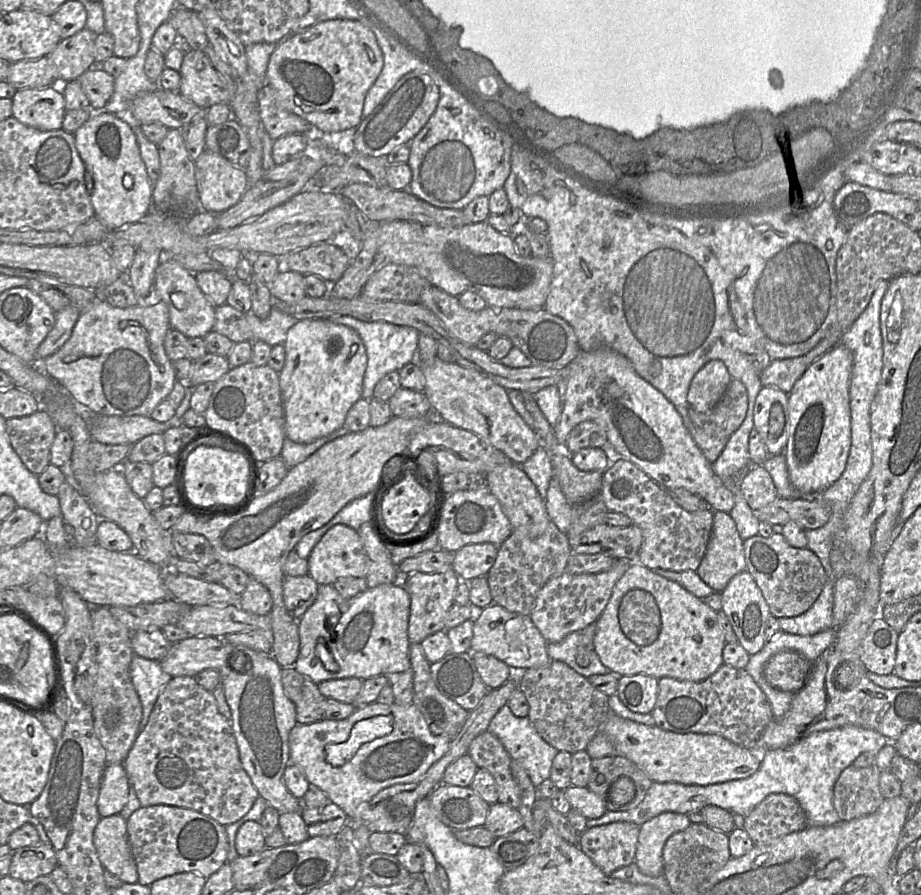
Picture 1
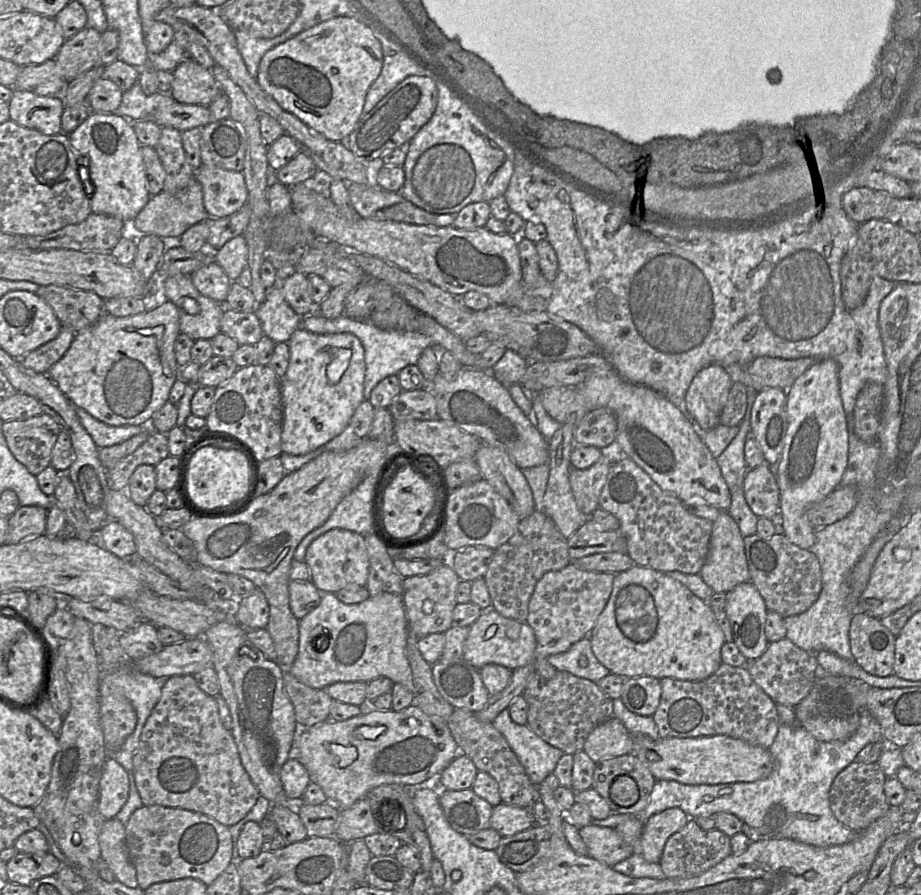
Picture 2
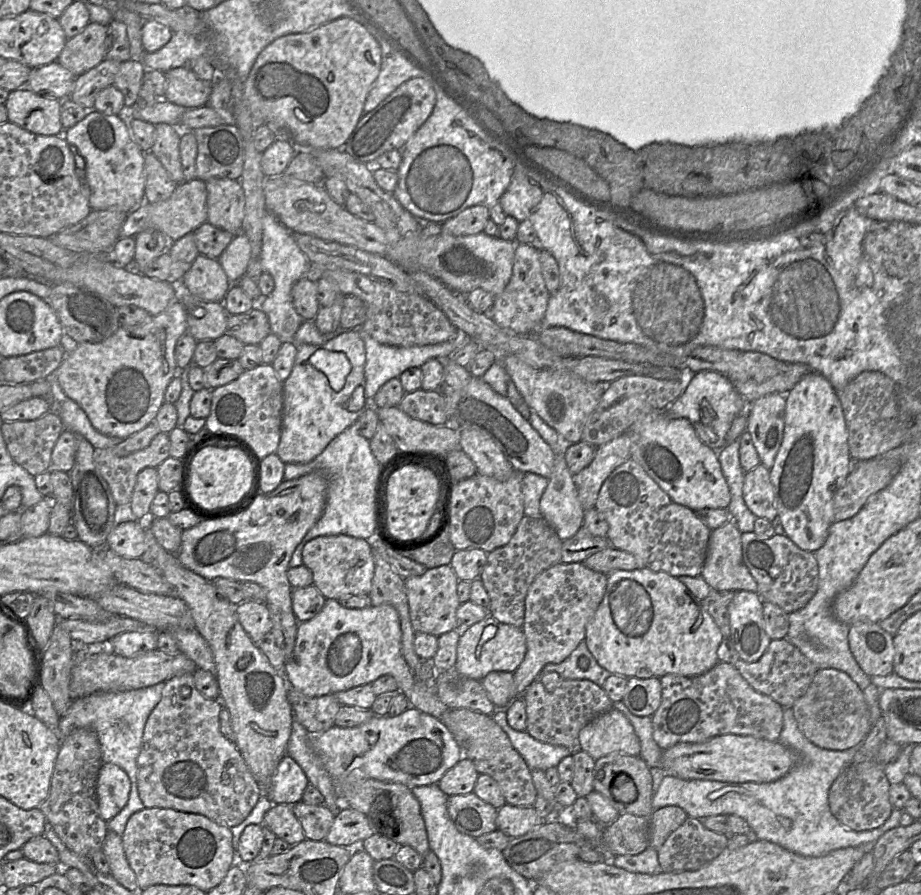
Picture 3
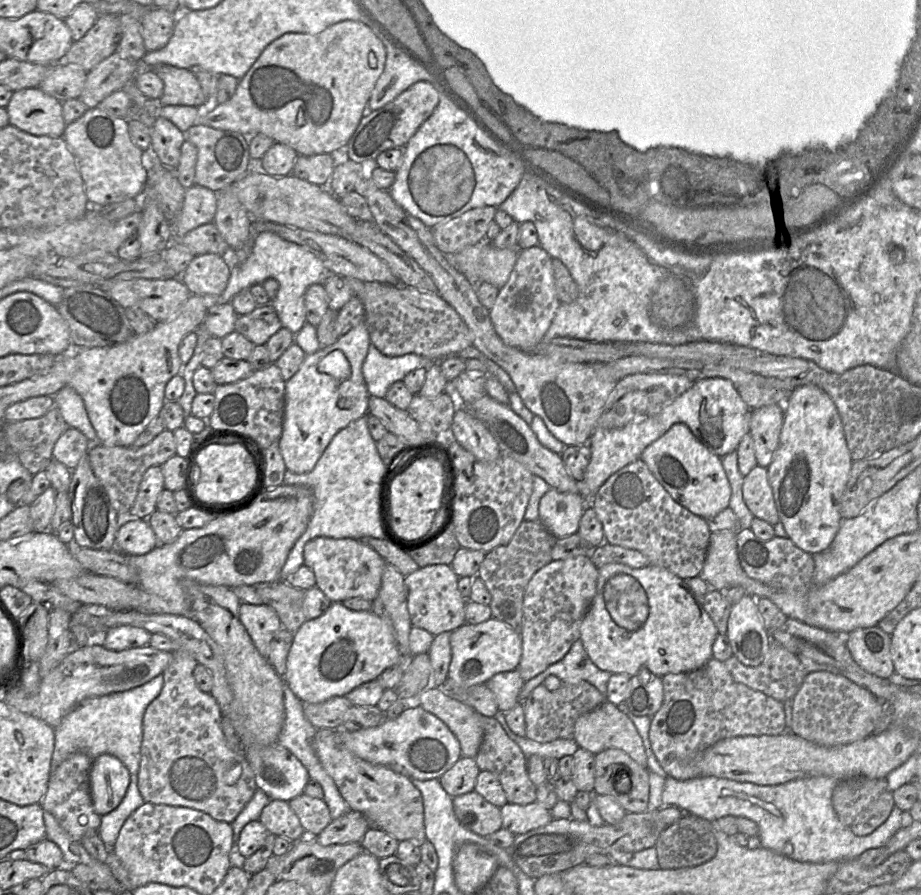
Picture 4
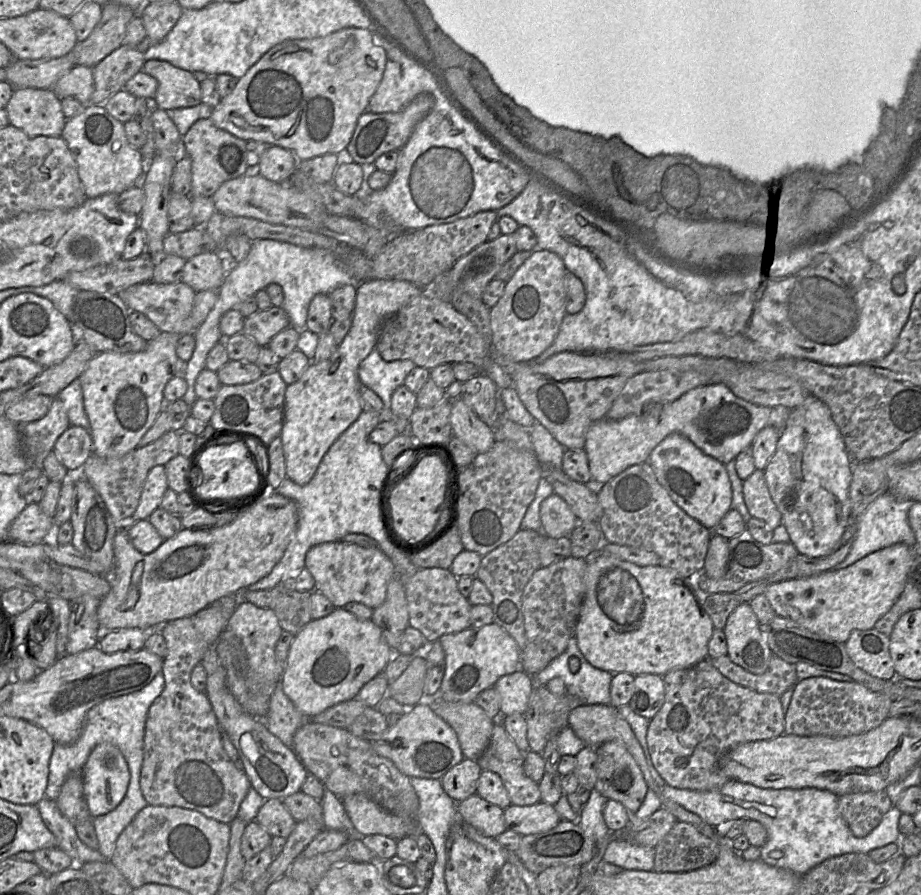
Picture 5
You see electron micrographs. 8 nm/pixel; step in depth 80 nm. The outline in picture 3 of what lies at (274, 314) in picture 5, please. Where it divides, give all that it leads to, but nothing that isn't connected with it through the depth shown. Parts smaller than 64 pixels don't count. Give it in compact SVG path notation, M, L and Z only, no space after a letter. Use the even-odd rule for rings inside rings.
M258 306L249 312L228 316L226 334L244 345L259 345L270 333L268 317Z

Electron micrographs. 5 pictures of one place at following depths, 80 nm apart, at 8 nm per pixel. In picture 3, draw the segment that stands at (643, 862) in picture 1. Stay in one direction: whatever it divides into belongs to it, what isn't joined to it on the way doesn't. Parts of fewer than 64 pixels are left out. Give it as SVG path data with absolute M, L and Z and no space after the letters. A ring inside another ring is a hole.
M665 806L653 810L649 817L649 846L658 851L668 836L687 818L686 812L678 806Z

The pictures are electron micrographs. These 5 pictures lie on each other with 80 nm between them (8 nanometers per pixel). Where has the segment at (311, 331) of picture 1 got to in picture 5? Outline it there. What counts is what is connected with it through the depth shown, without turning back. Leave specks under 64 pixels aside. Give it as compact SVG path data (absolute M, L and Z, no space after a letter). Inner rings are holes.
M369 279L357 284L352 324L342 343L328 359L311 361L301 378L287 385L280 437L286 477L293 482L298 485L308 484L333 443L357 420L363 411L358 377L360 363L376 349L384 323L421 294L422 289L403 280Z

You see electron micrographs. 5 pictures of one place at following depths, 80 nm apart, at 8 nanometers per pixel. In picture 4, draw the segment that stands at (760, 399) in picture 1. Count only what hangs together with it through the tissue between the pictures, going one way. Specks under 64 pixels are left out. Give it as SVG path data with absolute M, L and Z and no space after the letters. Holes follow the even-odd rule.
M773 404L752 410L749 434L754 443L757 465L770 465L777 449L784 420L783 404Z

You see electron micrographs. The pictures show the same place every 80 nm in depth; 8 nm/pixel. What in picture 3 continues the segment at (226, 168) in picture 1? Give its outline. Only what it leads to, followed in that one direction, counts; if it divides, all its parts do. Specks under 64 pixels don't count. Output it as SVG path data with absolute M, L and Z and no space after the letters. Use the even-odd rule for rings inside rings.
M211 178L205 184L208 222L233 235L242 233L245 197L240 181Z

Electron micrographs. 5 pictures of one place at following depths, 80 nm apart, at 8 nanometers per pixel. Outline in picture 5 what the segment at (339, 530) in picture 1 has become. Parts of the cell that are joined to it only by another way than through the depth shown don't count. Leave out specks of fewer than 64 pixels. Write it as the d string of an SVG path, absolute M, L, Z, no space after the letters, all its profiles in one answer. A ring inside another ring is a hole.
M342 540L315 545L305 558L305 568L315 579L315 590L325 595L336 608L359 602L375 609L386 599L389 582L396 577L392 559L379 547L362 547Z

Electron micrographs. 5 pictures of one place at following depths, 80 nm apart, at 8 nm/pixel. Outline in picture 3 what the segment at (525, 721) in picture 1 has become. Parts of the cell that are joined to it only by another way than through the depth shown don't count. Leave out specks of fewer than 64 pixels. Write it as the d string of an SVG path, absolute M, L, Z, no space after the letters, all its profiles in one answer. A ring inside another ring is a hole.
M497 709L492 714L495 722L503 729L511 744L522 756L530 770L543 770L557 767L566 756L572 755L564 746L541 742L533 738L527 731L513 729L507 722L506 709Z

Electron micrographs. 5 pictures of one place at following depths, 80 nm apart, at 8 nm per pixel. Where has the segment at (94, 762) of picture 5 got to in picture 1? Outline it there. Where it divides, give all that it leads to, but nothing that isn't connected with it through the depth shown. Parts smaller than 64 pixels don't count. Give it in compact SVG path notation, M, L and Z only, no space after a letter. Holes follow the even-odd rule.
M107 764L97 800L100 816L119 814L126 805L128 796L128 775L123 764Z

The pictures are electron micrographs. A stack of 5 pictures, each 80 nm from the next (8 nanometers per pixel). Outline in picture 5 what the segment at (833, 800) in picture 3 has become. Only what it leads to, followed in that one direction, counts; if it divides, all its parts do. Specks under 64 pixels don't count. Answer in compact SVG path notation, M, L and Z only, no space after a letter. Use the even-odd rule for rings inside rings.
M885 790L838 797L839 813L856 837L864 837L874 830L892 806Z

